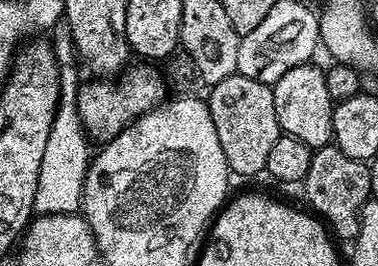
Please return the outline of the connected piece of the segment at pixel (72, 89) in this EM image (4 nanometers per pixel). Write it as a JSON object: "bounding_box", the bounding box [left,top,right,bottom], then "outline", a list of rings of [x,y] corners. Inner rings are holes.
{"bounding_box":[34,19,90,215],"outline":[[[61,19],[50,31],[50,40],[56,61],[60,65],[60,102],[50,127],[50,139],[46,139],[42,167],[38,167],[38,191],[34,191],[34,210],[40,215],[76,213],[81,208],[84,200],[84,177],[90,164],[90,152],[88,153],[90,141],[84,132],[76,102],[82,84],[80,78],[82,69],[78,64],[76,49],[72,45],[70,23]]]}

